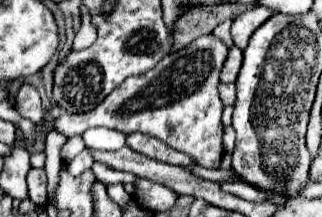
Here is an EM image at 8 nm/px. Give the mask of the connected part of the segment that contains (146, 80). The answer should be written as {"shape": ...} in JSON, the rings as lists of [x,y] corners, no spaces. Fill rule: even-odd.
{"shape":[[[213,34],[193,40],[179,52],[167,54],[153,70],[131,76],[101,106],[85,114],[61,114],[53,120],[53,130],[71,138],[93,126],[105,128],[151,128],[139,130],[153,138],[159,138],[177,152],[191,156],[203,168],[219,168],[223,156],[223,102],[219,98],[219,72],[227,58],[229,48]]]}

